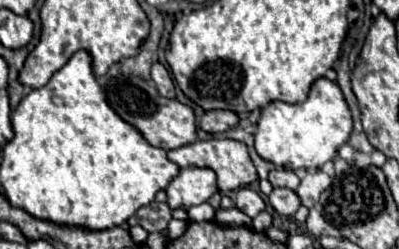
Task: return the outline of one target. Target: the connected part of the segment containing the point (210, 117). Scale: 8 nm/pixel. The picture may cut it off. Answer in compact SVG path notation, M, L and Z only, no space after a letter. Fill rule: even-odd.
M210 110L210 112L202 114L198 124L204 132L218 134L218 132L224 132L228 128L234 128L238 124L238 116L234 112L228 112L228 110Z

